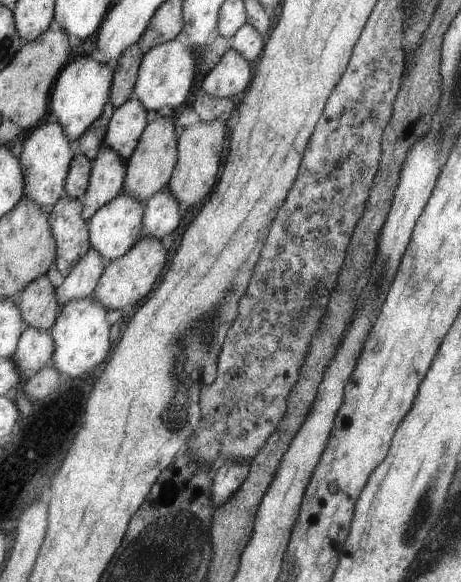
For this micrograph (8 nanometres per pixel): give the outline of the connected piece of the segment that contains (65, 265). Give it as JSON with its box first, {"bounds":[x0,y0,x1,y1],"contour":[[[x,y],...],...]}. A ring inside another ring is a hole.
{"bounds":[50,194,92,277],"contour":[[[64,194],[51,208],[50,225],[56,239],[57,268],[66,277],[92,248],[89,222],[83,217],[83,201]]]}

